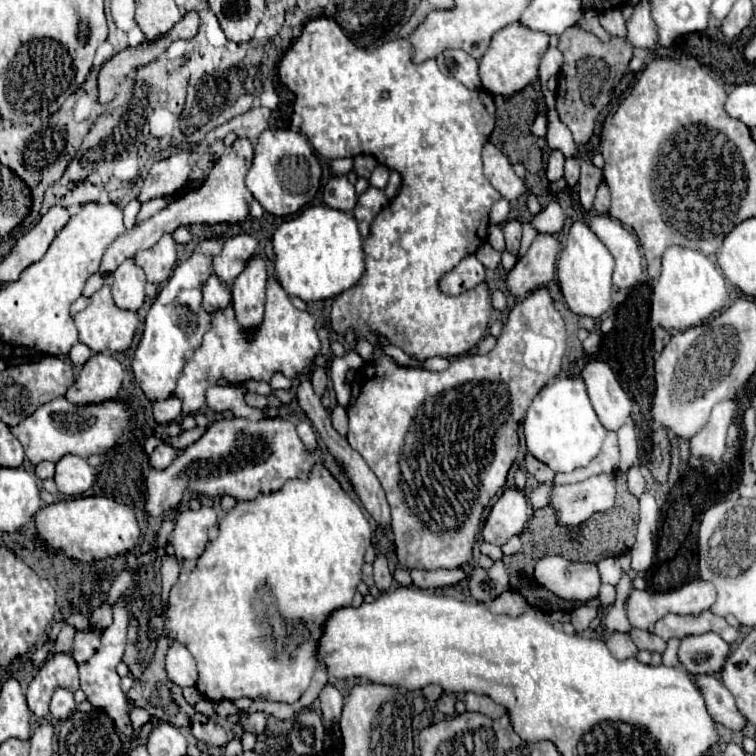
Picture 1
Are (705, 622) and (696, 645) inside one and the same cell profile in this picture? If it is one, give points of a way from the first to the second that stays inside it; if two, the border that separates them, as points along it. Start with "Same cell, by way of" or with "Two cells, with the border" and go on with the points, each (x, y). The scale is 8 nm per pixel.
Two cells, with the border (680, 641), (691, 636), (715, 632), (715, 634), (719, 634), (731, 646)

